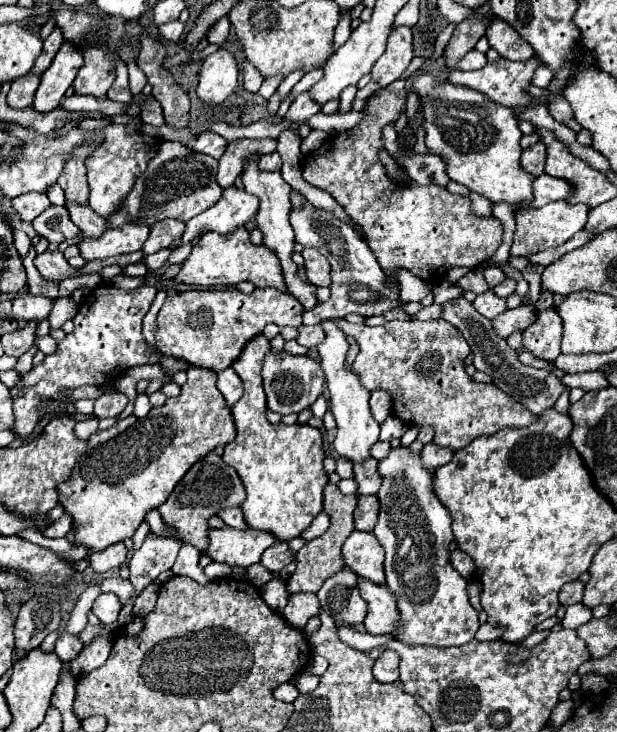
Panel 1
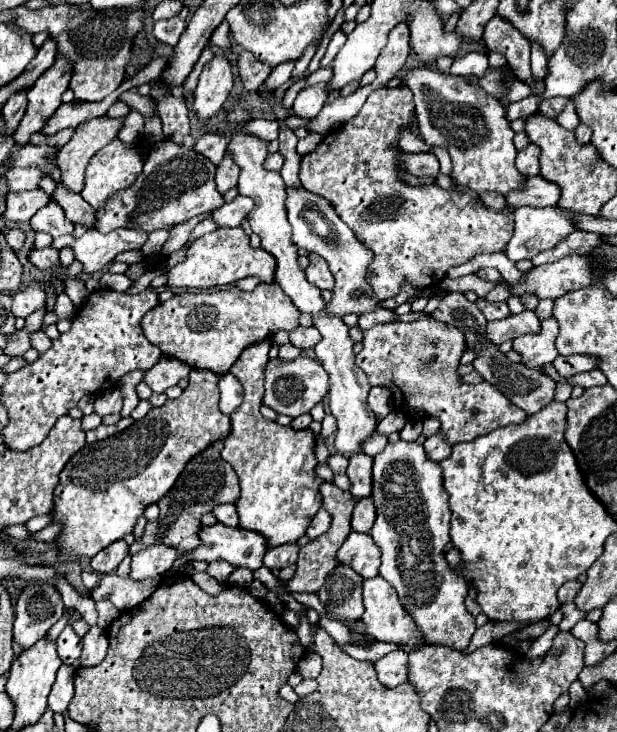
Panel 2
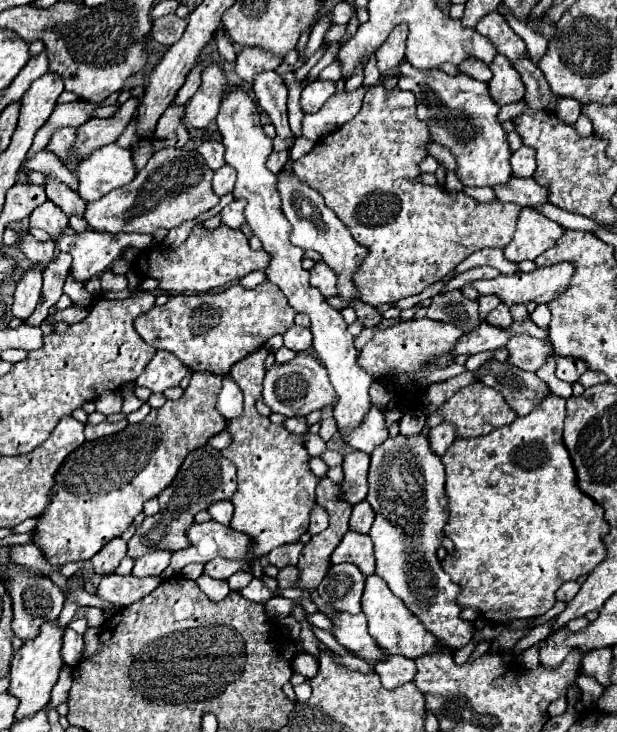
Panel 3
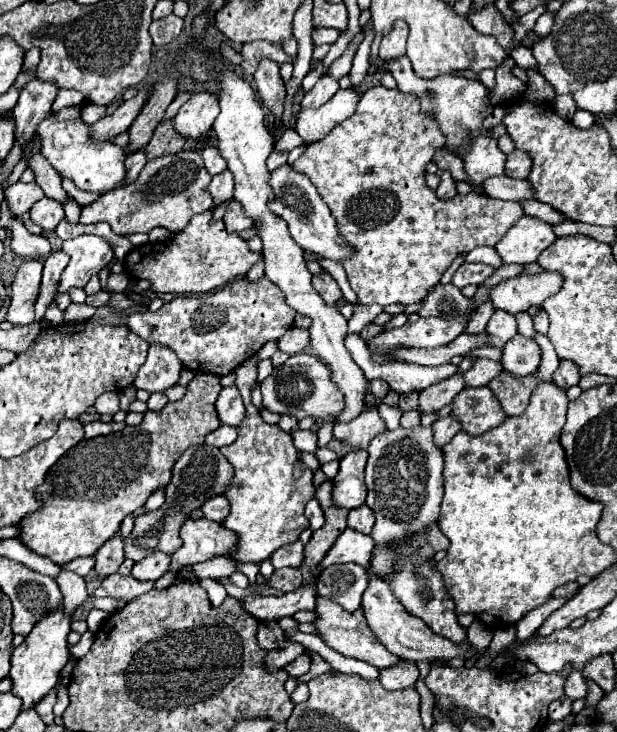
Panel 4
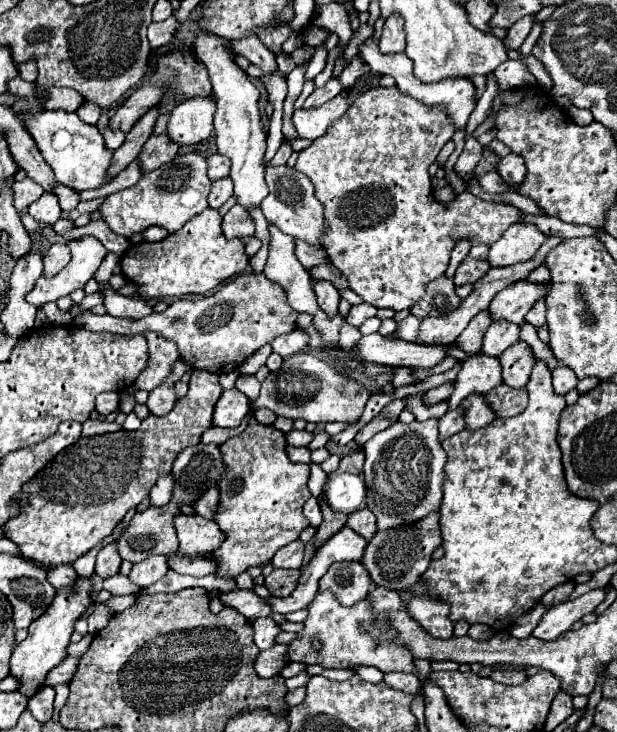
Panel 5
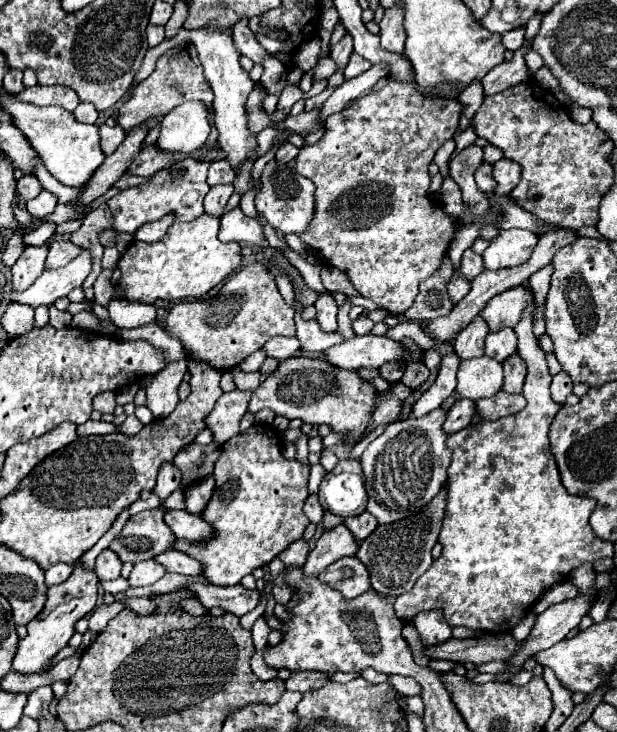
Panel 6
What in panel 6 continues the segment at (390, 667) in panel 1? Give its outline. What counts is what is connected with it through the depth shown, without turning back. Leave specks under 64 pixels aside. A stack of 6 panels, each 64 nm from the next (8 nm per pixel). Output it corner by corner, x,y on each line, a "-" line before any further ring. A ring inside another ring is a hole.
390,676
390,684
404,696
416,696
422,690
416,680
406,678
406,676

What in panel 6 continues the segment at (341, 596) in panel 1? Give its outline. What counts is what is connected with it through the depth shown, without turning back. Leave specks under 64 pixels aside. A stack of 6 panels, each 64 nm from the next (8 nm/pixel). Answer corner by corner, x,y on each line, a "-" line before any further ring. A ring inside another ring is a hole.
356,556
336,560
318,578
320,578
320,582
328,584
330,588
340,590
346,600
352,600
352,598
364,594
366,590
370,590
368,570

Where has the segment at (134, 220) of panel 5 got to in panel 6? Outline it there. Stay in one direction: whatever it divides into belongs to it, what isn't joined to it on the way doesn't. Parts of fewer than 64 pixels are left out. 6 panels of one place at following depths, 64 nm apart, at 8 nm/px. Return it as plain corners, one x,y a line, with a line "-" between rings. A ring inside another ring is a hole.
184,158
180,162
174,162
170,168
156,172
148,184
126,188
120,194
112,196
108,200
108,206
114,214
114,230
118,232
136,232
142,224
160,220
166,214
176,214
176,222
192,222
202,212
202,200
208,194
210,186
206,184
206,170
208,162
198,162
194,158

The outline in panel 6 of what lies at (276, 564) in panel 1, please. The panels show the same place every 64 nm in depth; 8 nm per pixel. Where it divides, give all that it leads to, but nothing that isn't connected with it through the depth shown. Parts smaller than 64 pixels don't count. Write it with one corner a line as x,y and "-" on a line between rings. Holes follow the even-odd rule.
302,538
302,540
296,540
294,544
290,544
282,554
280,554
280,558
282,558
282,562
286,564
286,566
302,566
304,562
306,562
306,558
308,558
308,542

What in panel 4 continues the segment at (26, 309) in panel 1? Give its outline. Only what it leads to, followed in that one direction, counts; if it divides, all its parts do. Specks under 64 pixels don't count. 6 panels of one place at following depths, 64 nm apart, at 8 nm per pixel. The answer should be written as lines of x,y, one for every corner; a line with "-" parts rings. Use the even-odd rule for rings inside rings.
40,258
24,260
16,270
10,294
12,304
6,314
6,320
12,322
12,326
26,326
34,322
34,302
40,290
40,276
42,276

